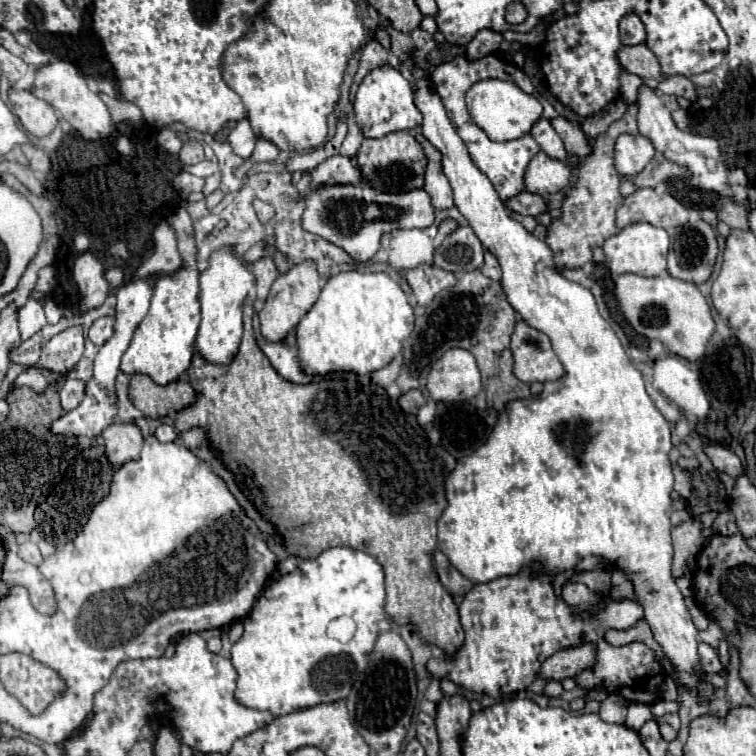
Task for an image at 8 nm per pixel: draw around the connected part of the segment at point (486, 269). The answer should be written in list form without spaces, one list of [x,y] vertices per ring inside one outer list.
[[[485,252],[485,264],[483,264],[481,272],[485,276],[489,276],[491,280],[495,280],[495,282],[501,280],[501,266],[497,264],[497,258],[491,252]]]

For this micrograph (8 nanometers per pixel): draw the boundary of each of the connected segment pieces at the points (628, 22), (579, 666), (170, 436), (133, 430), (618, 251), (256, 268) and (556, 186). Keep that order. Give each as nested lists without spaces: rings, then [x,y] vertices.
[[[629,14],[621,20],[619,24],[619,30],[621,30],[621,40],[623,44],[643,44],[647,40],[647,32],[645,32],[645,26],[643,22],[639,20],[639,16],[635,14]]]
[[[583,644],[579,648],[569,648],[547,658],[539,670],[543,680],[565,680],[579,674],[583,668],[591,666],[595,660],[595,650],[591,644]]]
[[[161,424],[161,426],[157,426],[157,430],[155,430],[155,438],[159,440],[159,442],[173,442],[173,440],[177,440],[177,430],[173,428],[173,426],[169,426],[169,424]]]
[[[113,422],[103,430],[107,458],[113,466],[135,460],[143,448],[143,436],[137,424],[133,422]]]
[[[631,224],[627,228],[618,228],[617,234],[607,238],[603,244],[607,266],[613,274],[641,274],[641,276],[659,276],[667,270],[667,250],[669,234],[653,224]]]
[[[265,256],[261,260],[257,260],[253,264],[253,274],[255,274],[255,280],[257,280],[257,298],[259,300],[265,300],[269,296],[269,288],[271,284],[277,280],[279,272],[277,272],[277,266],[273,262],[271,256]]]
[[[539,152],[527,166],[525,186],[529,192],[539,196],[549,196],[553,192],[569,186],[573,176],[573,166],[565,160],[553,160],[545,152]]]

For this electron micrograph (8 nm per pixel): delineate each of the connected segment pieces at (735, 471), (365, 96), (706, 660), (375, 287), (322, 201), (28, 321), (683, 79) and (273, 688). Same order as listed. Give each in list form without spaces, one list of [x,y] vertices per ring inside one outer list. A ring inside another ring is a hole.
[[[707,446],[705,452],[707,452],[707,456],[711,458],[711,462],[713,462],[713,466],[717,470],[721,470],[721,472],[733,476],[733,478],[739,476],[739,474],[743,474],[741,460],[731,450],[727,450],[723,446]]]
[[[385,64],[379,68],[373,68],[363,82],[359,84],[353,112],[357,118],[357,124],[367,138],[383,138],[397,130],[411,130],[421,124],[421,112],[413,104],[413,88],[411,84],[401,76],[399,70]]]
[[[705,642],[699,644],[699,656],[701,656],[701,668],[703,668],[703,672],[715,674],[715,672],[721,672],[723,670],[723,664],[719,660],[717,650],[711,648],[709,644],[705,644]]]
[[[339,272],[331,276],[321,294],[319,300],[313,304],[313,308],[301,318],[297,326],[297,348],[301,366],[309,374],[327,374],[335,370],[347,370],[357,374],[367,374],[373,370],[379,370],[387,366],[403,346],[403,340],[413,332],[413,306],[407,300],[407,294],[399,286],[397,280],[393,280],[387,272]]]
[[[323,186],[305,198],[307,208],[303,212],[303,228],[323,236],[325,240],[341,246],[357,262],[367,262],[379,250],[379,240],[385,232],[395,228],[427,228],[435,220],[435,208],[431,196],[425,190],[411,190],[405,194],[383,194],[369,186]]]
[[[29,300],[21,310],[19,310],[19,330],[21,330],[21,338],[27,340],[31,338],[35,332],[39,332],[43,326],[47,324],[45,320],[45,312],[43,306],[37,300]]]
[[[671,76],[659,82],[659,90],[665,94],[673,94],[673,96],[683,96],[689,102],[697,102],[699,94],[697,94],[697,86],[687,78],[687,76]]]
[[[329,548],[325,550],[323,554],[319,554],[317,558],[311,558],[311,560],[305,560],[305,562],[299,562],[299,566],[291,572],[291,574],[285,574],[281,576],[279,580],[271,582],[263,594],[257,598],[251,614],[243,620],[243,626],[245,626],[245,634],[241,636],[239,642],[233,644],[231,648],[231,662],[239,674],[237,678],[237,690],[235,690],[235,698],[239,704],[247,706],[247,708],[255,708],[255,710],[269,710],[273,716],[283,716],[283,714],[289,714],[289,712],[295,712],[295,710],[301,710],[301,708],[311,708],[311,706],[317,706],[317,704],[323,704],[323,702],[335,702],[335,700],[341,700],[341,698],[347,698],[349,690],[353,688],[353,682],[357,678],[357,674],[361,674],[365,668],[367,668],[367,660],[369,660],[369,652],[373,650],[373,644],[379,636],[379,622],[385,620],[385,586],[383,586],[383,568],[381,564],[361,552],[361,550],[353,550],[353,548]],[[347,616],[347,620],[353,620],[355,628],[349,630],[347,634],[343,634],[341,630],[331,630],[331,622],[335,620],[343,620]]]

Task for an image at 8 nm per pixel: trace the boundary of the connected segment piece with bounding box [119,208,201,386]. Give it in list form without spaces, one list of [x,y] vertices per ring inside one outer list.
[[[185,208],[175,210],[175,214],[171,216],[171,226],[177,234],[177,248],[179,248],[179,254],[183,258],[183,264],[173,274],[165,274],[157,280],[157,284],[153,288],[153,300],[151,300],[149,312],[147,312],[145,320],[137,326],[133,340],[131,340],[127,352],[123,354],[121,366],[119,366],[121,372],[125,372],[125,374],[147,374],[147,376],[151,376],[151,380],[155,384],[161,384],[161,386],[177,380],[189,368],[191,356],[195,354],[197,328],[201,322],[201,304],[199,304],[201,288],[199,288],[199,268],[197,268],[197,242],[193,240],[193,220]]]

